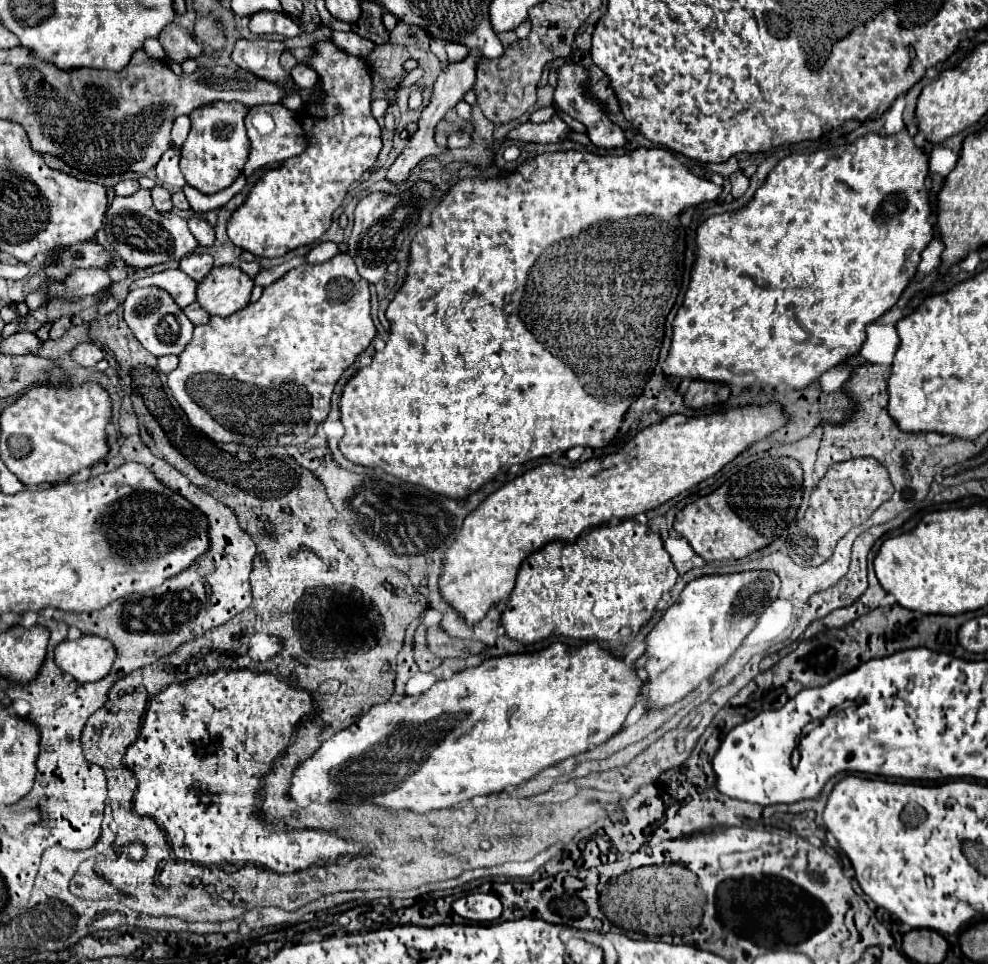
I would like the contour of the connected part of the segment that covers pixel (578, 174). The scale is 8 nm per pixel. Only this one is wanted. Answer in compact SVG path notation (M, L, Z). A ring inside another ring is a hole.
M641 147L619 157L577 151L543 153L523 161L505 177L457 181L433 209L431 225L421 229L411 241L407 277L387 307L391 331L385 349L375 353L371 365L343 385L339 405L345 437L339 443L341 453L353 463L381 467L389 475L427 487L439 495L465 499L517 463L527 463L555 451L567 451L575 445L605 447L619 433L629 407L643 393L647 379L653 377L657 367L665 319L673 309L683 283L687 233L679 223L679 213L687 205L713 201L719 193L721 187L703 177L695 177L663 147Z

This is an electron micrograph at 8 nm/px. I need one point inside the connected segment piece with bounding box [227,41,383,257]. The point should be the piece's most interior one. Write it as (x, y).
(291, 206)

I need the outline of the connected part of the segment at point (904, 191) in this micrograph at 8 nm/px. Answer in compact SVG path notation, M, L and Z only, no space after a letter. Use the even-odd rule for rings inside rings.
M907 129L897 135L877 135L869 133L859 137L855 143L831 147L825 151L809 153L809 155L789 155L777 163L777 167L767 175L765 183L757 189L755 197L739 211L713 215L697 229L697 261L691 271L691 283L683 301L685 311L677 311L673 321L675 337L671 341L671 351L667 361L663 363L663 373L669 379L675 377L695 377L705 381L727 383L735 387L751 387L755 381L761 385L789 385L793 389L803 389L809 383L817 381L821 373L833 369L841 361L859 353L865 343L865 327L887 313L901 297L907 283L917 273L917 265L921 263L921 251L935 237L935 229L929 221L929 157L921 147L915 145L913 137Z

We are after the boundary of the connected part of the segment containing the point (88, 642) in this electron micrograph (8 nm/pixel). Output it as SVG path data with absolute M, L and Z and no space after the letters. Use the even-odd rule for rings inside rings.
M81 635L77 641L63 641L55 649L55 663L81 683L107 677L115 663L115 647L97 635Z

